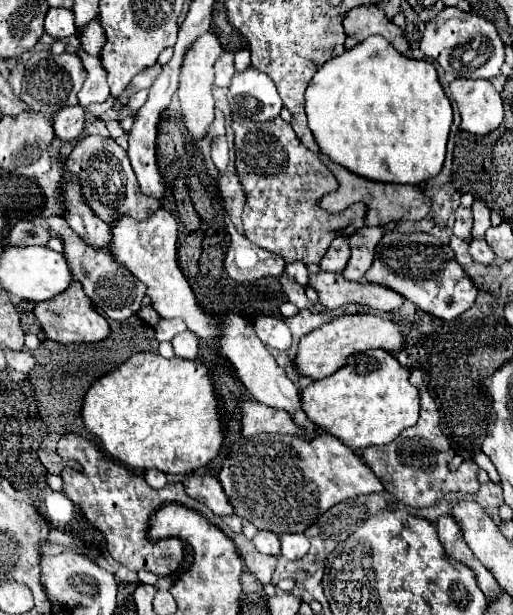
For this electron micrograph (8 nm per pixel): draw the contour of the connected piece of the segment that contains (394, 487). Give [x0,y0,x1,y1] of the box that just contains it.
[362,367,478,509]

